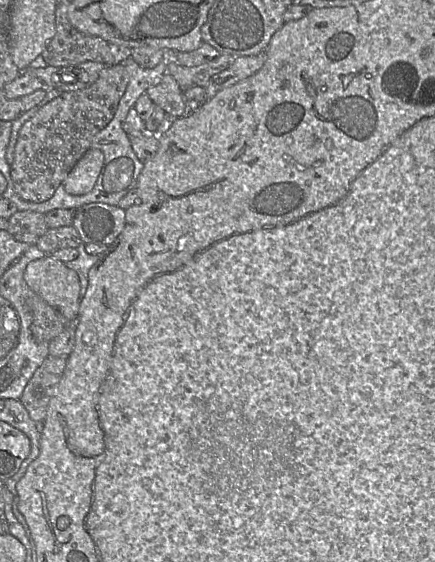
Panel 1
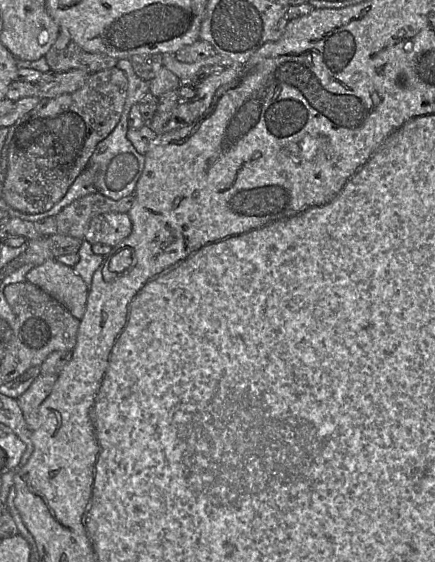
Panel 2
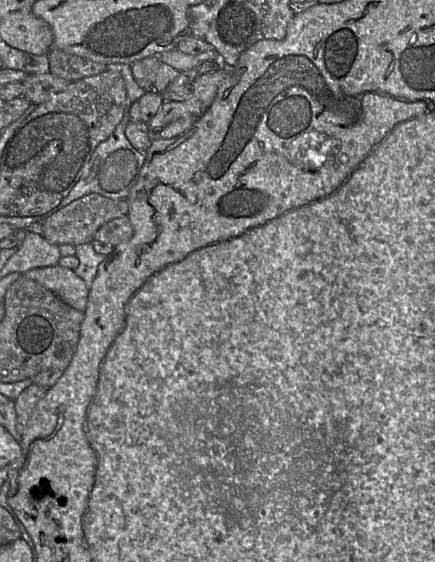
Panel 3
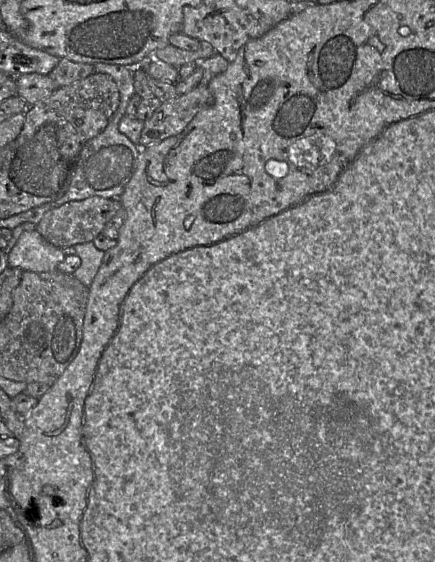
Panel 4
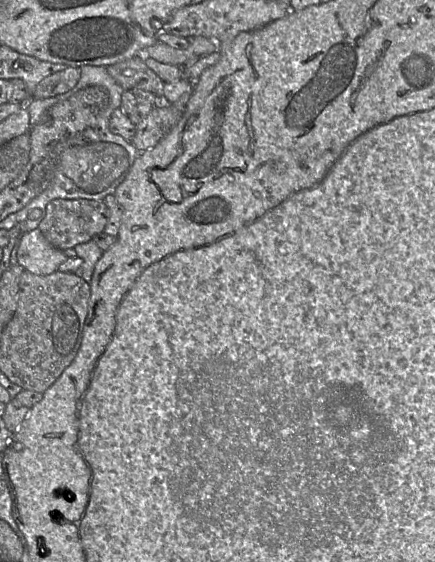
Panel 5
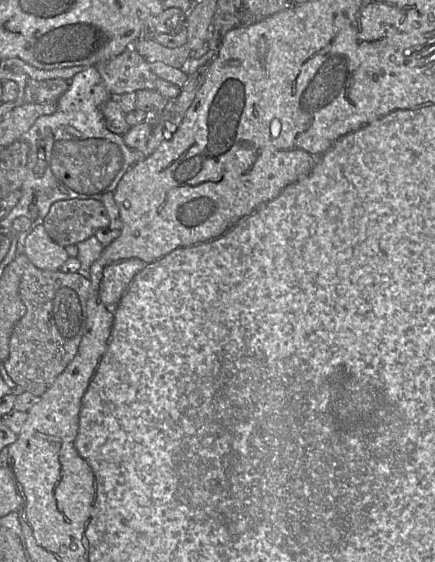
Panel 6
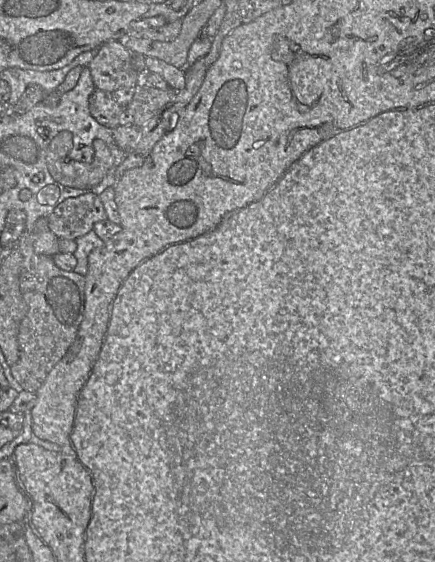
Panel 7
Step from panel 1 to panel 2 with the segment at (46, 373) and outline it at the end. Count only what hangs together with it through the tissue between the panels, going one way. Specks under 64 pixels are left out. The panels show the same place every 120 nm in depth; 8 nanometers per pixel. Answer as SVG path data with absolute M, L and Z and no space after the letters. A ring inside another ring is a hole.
M56 374L38 375L30 387L17 399L27 427L31 431L38 428L39 406L51 393L57 378Z

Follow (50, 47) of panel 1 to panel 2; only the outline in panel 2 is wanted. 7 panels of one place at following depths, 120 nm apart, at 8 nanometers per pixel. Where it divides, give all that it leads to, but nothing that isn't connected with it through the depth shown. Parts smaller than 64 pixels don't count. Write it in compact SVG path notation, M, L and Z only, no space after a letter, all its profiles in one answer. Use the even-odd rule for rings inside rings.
M60 29L57 40L44 57L54 72L78 69L92 74L114 68L118 62L105 54L86 52L63 29Z

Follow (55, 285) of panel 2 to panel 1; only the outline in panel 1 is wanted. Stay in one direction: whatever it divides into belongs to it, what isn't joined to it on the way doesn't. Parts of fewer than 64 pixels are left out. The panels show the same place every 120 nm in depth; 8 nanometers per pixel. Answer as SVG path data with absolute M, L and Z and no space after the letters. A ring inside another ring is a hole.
M50 255L30 262L24 272L28 288L57 309L68 321L76 321L80 307L78 274Z

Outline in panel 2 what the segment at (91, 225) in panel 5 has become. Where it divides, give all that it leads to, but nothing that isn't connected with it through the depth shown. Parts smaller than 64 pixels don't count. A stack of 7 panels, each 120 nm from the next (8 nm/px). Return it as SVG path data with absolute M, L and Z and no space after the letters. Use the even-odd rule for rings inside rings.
M99 193L73 201L56 216L57 234L84 240L91 220L104 213L127 213L135 202L133 194L112 200Z

